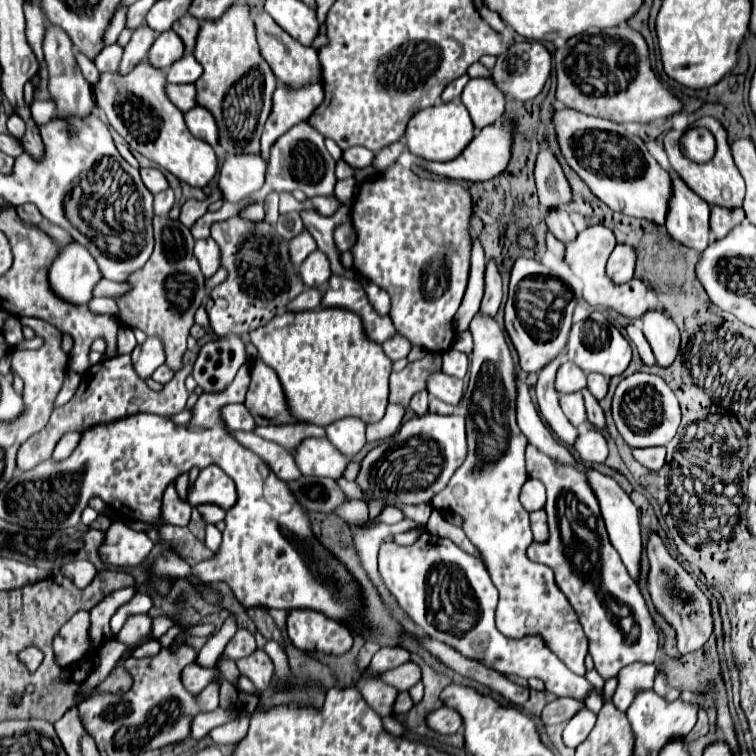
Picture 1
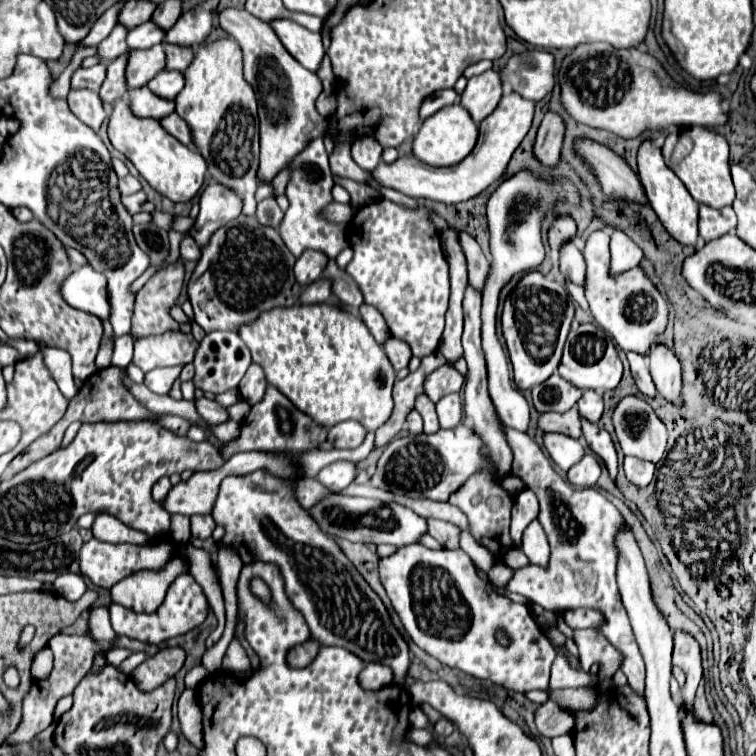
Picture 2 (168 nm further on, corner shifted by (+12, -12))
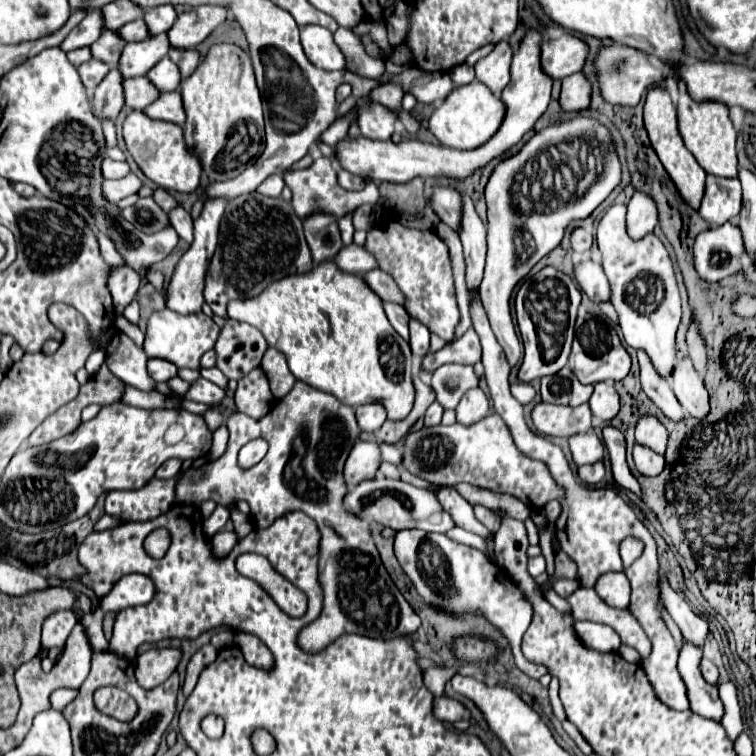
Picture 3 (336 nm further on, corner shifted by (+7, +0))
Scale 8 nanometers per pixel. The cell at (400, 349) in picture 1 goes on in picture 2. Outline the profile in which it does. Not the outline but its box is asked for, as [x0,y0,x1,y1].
[384,338,412,370]

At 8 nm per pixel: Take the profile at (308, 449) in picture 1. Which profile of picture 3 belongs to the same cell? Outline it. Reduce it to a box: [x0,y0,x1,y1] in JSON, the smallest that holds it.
[343,442,379,486]

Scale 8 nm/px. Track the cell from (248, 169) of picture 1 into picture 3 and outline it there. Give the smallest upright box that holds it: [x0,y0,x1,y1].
[167,198,227,314]

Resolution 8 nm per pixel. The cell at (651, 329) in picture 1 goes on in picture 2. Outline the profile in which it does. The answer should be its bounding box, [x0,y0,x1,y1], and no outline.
[648,346,684,408]

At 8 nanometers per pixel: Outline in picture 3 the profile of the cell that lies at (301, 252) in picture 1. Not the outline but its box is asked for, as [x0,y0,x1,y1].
[285,158,379,220]

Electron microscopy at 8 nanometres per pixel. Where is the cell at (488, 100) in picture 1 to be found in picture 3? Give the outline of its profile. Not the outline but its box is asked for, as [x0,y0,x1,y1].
[475,42,511,96]

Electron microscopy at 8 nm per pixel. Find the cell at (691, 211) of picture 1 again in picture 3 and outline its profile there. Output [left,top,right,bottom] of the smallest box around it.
[643,88,705,210]

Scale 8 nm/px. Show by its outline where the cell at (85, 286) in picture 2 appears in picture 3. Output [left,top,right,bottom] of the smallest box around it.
[107,266,139,314]

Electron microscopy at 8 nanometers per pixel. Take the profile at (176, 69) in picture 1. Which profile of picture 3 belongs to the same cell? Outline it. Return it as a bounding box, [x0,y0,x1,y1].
[147,56,181,92]

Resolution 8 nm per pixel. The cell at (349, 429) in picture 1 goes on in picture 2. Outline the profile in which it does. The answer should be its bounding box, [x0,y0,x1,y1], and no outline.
[328,420,368,448]

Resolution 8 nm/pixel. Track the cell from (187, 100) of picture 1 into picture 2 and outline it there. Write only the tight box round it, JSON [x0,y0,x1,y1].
[128,86,174,120]

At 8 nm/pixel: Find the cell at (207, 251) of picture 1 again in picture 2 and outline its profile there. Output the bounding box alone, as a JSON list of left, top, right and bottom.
[180,234,200,262]

